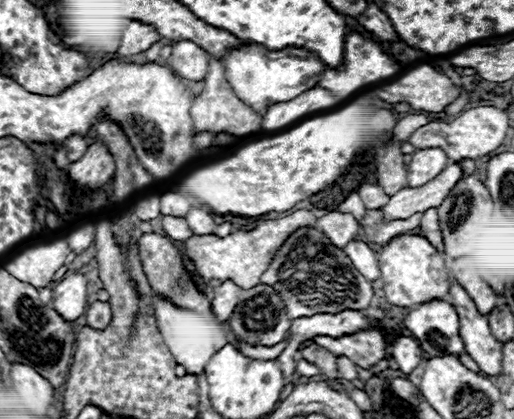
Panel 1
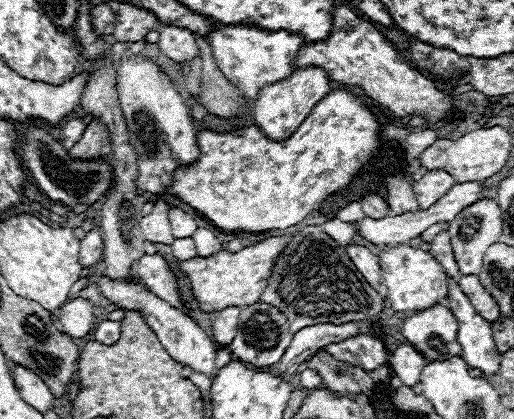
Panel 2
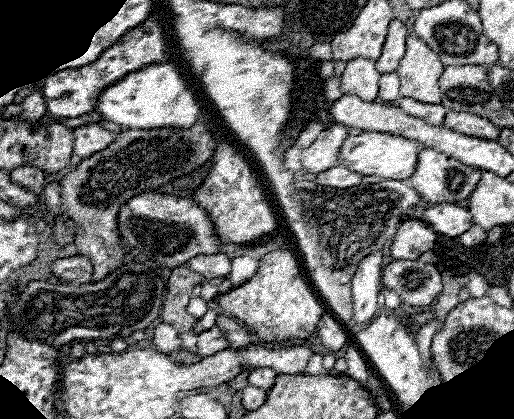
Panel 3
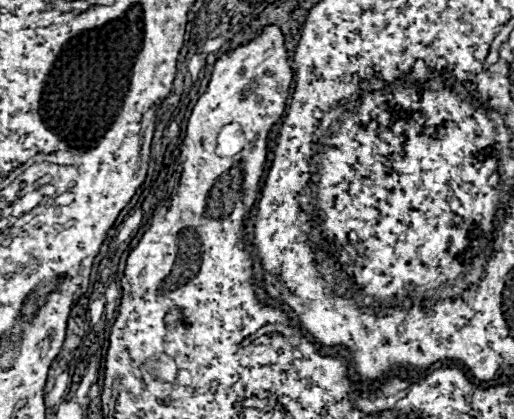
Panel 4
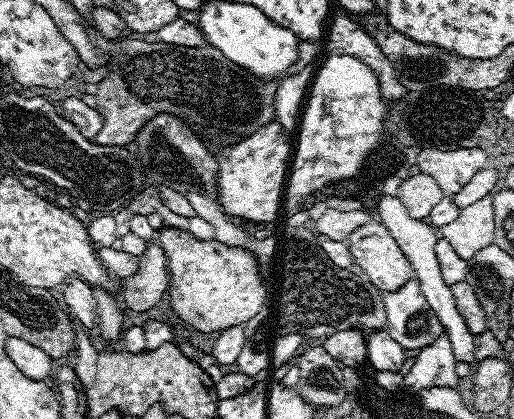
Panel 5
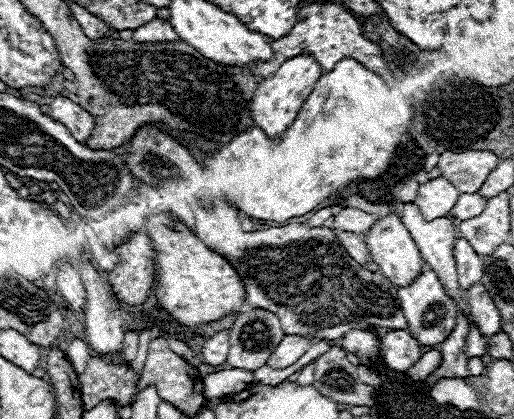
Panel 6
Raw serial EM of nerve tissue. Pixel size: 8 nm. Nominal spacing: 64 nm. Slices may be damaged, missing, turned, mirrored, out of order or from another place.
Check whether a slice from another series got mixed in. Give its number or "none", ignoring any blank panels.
4

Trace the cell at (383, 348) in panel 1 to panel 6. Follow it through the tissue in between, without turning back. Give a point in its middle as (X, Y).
(365, 344)

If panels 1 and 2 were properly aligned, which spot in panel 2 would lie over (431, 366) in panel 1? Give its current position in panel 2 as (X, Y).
(434, 374)

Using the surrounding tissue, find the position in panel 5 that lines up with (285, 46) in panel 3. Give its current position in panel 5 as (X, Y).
(389, 118)

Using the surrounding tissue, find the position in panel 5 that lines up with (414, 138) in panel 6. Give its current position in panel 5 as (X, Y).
(394, 140)

